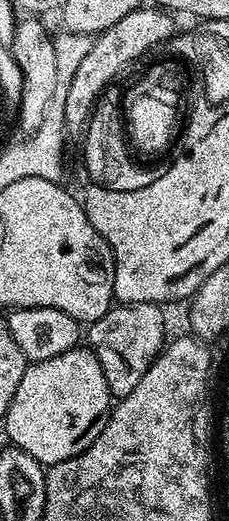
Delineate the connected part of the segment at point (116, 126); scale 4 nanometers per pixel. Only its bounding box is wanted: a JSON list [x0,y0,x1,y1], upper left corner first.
[83,84,163,191]

